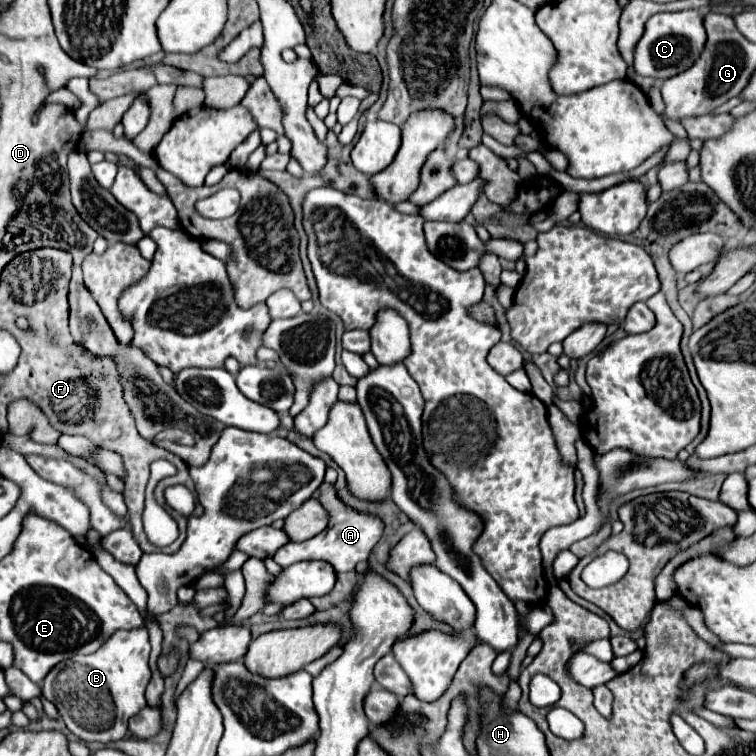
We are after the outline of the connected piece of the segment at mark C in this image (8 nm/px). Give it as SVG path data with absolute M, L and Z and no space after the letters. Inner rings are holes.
M686 9L678 13L658 13L648 19L646 31L636 45L634 53L634 71L642 77L656 77L664 81L666 77L686 71L700 57L706 45L704 13L698 9Z

